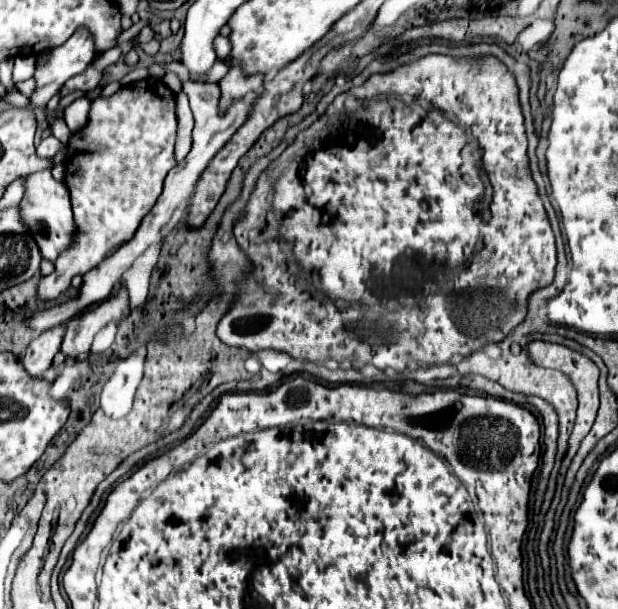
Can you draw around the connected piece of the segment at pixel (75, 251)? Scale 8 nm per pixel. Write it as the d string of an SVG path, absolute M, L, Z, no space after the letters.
M157 77L143 79L139 83L119 89L115 95L107 99L95 99L91 103L89 121L79 133L71 135L67 145L69 153L63 163L67 169L65 185L69 189L73 215L77 221L77 245L73 245L73 249L67 249L55 261L55 271L51 275L39 279L37 301L47 303L47 301L59 299L69 289L71 279L75 275L87 273L89 269L99 265L107 253L121 247L133 237L141 219L145 217L145 213L149 213L149 209L155 205L157 197L161 195L167 173L177 165L173 157L175 131L177 131L175 95Z

